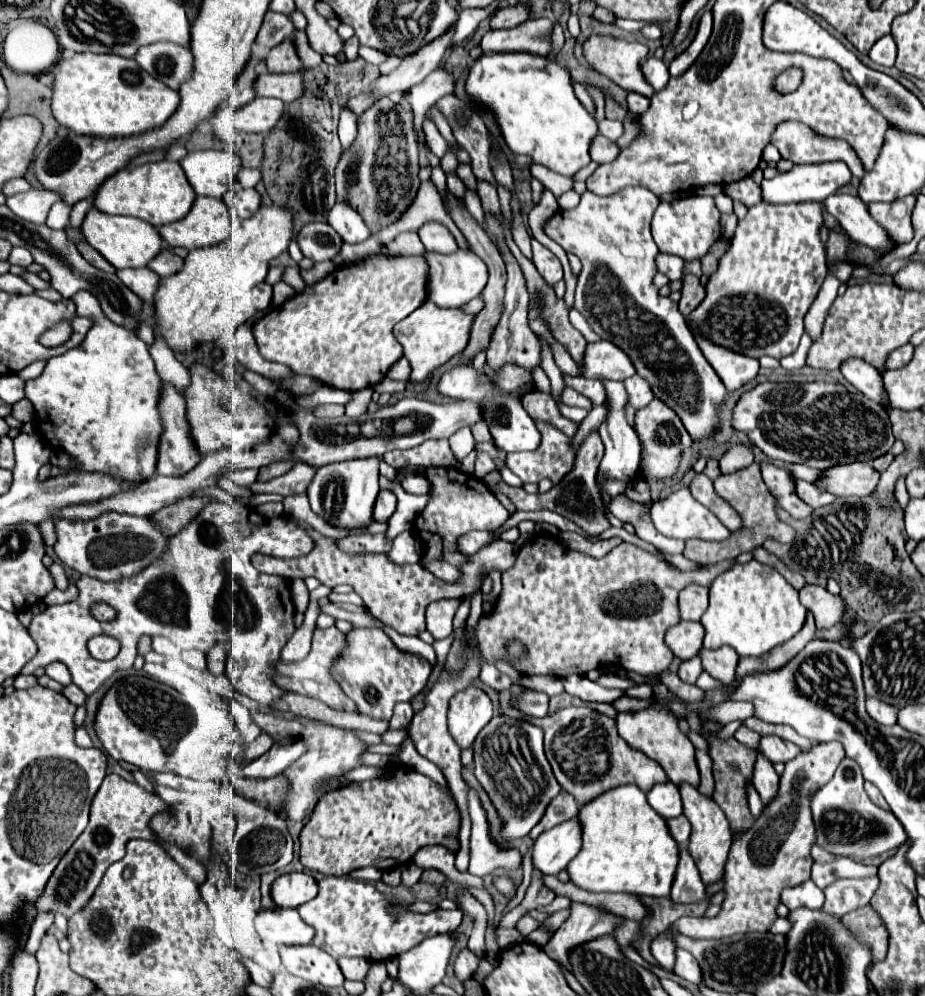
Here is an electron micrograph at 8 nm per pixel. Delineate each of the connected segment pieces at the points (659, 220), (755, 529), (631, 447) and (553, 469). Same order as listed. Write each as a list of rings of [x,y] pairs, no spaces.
[[[684,196],[670,202],[660,202],[652,220],[652,236],[660,252],[676,254],[684,260],[702,258],[710,246],[720,238],[720,212],[714,206],[712,196]]]
[[[752,464],[748,468],[742,468],[742,470],[734,472],[734,474],[722,474],[722,476],[718,476],[714,480],[714,488],[742,516],[744,528],[738,530],[738,532],[732,532],[732,538],[726,538],[724,542],[686,540],[686,550],[684,550],[684,556],[686,558],[696,560],[700,564],[716,564],[716,562],[722,562],[722,560],[728,560],[728,558],[736,558],[742,552],[750,552],[756,546],[762,546],[766,538],[774,538],[774,540],[780,540],[780,542],[792,542],[792,538],[796,536],[790,526],[782,524],[776,518],[776,514],[774,514],[776,500],[768,492],[766,484],[762,482],[762,474],[760,474],[760,466],[758,464]]]
[[[602,380],[606,386],[606,402],[608,402],[608,420],[600,426],[598,434],[604,442],[604,458],[600,462],[600,470],[598,470],[598,480],[604,474],[606,478],[614,478],[614,480],[622,480],[622,482],[630,482],[638,470],[640,470],[640,442],[636,432],[632,430],[632,426],[628,426],[626,418],[624,418],[624,406],[626,406],[626,390],[622,382],[610,382],[610,380]]]
[[[538,424],[542,432],[542,444],[534,452],[514,452],[508,454],[506,462],[508,468],[526,484],[526,482],[540,482],[542,478],[550,478],[554,484],[560,482],[566,472],[574,464],[574,452],[570,448],[570,438],[564,436],[560,430]]]

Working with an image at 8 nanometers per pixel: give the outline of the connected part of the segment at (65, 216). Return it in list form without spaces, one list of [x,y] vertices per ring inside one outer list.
[[[58,200],[50,208],[50,214],[48,214],[46,224],[54,230],[64,230],[66,224],[68,224],[68,220],[70,220],[70,212],[72,212],[72,206],[68,206],[66,202]]]

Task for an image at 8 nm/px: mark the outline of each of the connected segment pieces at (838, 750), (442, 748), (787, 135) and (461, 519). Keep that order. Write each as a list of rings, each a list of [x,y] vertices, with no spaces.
[[[826,742],[826,744],[814,744],[812,750],[800,752],[794,760],[786,762],[786,768],[784,768],[784,772],[782,772],[782,776],[780,776],[780,788],[778,788],[776,798],[772,798],[770,806],[764,806],[762,814],[754,820],[752,830],[746,830],[744,834],[740,834],[740,838],[736,838],[736,834],[734,834],[734,844],[732,844],[730,856],[728,856],[726,872],[724,872],[724,902],[722,902],[720,914],[714,916],[714,918],[678,918],[678,920],[672,924],[672,928],[676,928],[680,934],[690,936],[690,938],[724,938],[724,936],[732,936],[732,934],[744,934],[744,932],[768,932],[770,926],[774,924],[774,920],[778,918],[776,908],[778,908],[778,904],[780,904],[780,890],[784,890],[784,888],[788,888],[788,886],[798,886],[800,882],[810,880],[810,868],[812,868],[812,864],[814,864],[814,860],[812,860],[812,856],[810,856],[810,850],[812,850],[812,846],[816,844],[816,826],[814,826],[814,822],[812,822],[812,808],[810,808],[812,794],[816,794],[816,790],[820,790],[820,786],[824,786],[824,784],[834,776],[834,770],[838,768],[838,764],[840,764],[842,758],[844,758],[844,748],[840,746],[840,742]]]
[[[468,650],[468,664],[466,664],[464,672],[462,672],[460,676],[448,676],[446,670],[442,670],[442,674],[440,674],[436,686],[430,690],[430,694],[428,694],[426,700],[424,700],[424,708],[422,708],[420,712],[416,712],[416,716],[412,718],[412,722],[410,722],[410,726],[408,726],[408,734],[412,734],[412,740],[414,740],[414,746],[416,746],[418,754],[424,756],[424,758],[428,758],[430,762],[434,762],[434,764],[444,772],[446,782],[448,782],[448,786],[452,788],[454,798],[456,798],[456,802],[458,802],[458,806],[460,806],[462,824],[464,824],[464,826],[460,828],[460,850],[456,852],[456,868],[458,868],[460,872],[466,872],[466,870],[468,870],[470,820],[468,820],[468,812],[466,812],[466,784],[462,782],[462,776],[460,776],[460,768],[462,768],[462,764],[460,764],[460,752],[462,752],[462,750],[460,750],[460,746],[456,746],[456,742],[452,742],[452,736],[448,734],[448,702],[450,702],[450,698],[452,698],[458,690],[466,688],[478,674],[480,674],[480,664],[478,664],[478,660],[472,656],[472,652]]]
[[[782,122],[770,140],[782,158],[792,160],[794,164],[818,164],[818,162],[848,162],[852,174],[862,178],[866,174],[864,164],[848,146],[848,142],[840,138],[824,138],[816,134],[810,126],[800,122]]]
[[[402,466],[396,472],[396,482],[402,482],[408,474],[420,474],[430,482],[430,500],[426,508],[415,518],[414,528],[416,536],[424,544],[424,554],[420,564],[426,566],[428,562],[448,562],[456,568],[468,562],[468,556],[458,550],[456,538],[472,532],[472,530],[496,530],[504,526],[508,520],[508,510],[500,504],[500,500],[490,492],[490,488],[476,480],[474,476],[460,472],[456,468],[442,468],[442,466]]]

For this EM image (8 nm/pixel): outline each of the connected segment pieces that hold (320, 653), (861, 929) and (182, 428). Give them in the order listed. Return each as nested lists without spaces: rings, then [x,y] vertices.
[[[336,626],[326,628],[326,630],[316,628],[314,638],[312,638],[312,650],[302,662],[286,664],[286,662],[280,660],[276,664],[276,684],[282,686],[288,692],[296,692],[296,694],[302,694],[302,696],[322,700],[324,704],[328,704],[334,710],[354,712],[356,704],[340,690],[340,686],[336,686],[336,678],[332,678],[332,662],[336,662],[336,658],[340,658],[340,654],[344,654],[344,646],[348,646],[346,634],[342,634]]]
[[[870,906],[844,914],[842,922],[854,934],[854,938],[860,938],[860,942],[870,946],[872,964],[882,962],[886,958],[888,932],[886,932],[882,920],[878,918],[878,914]]]
[[[162,380],[162,384],[160,384],[160,420],[164,422],[164,432],[160,434],[156,474],[182,476],[184,472],[190,472],[200,462],[200,454],[194,448],[192,438],[188,436],[188,424],[186,424],[184,414],[186,414],[186,402],[184,402],[182,394],[178,394],[178,390],[170,382]]]

